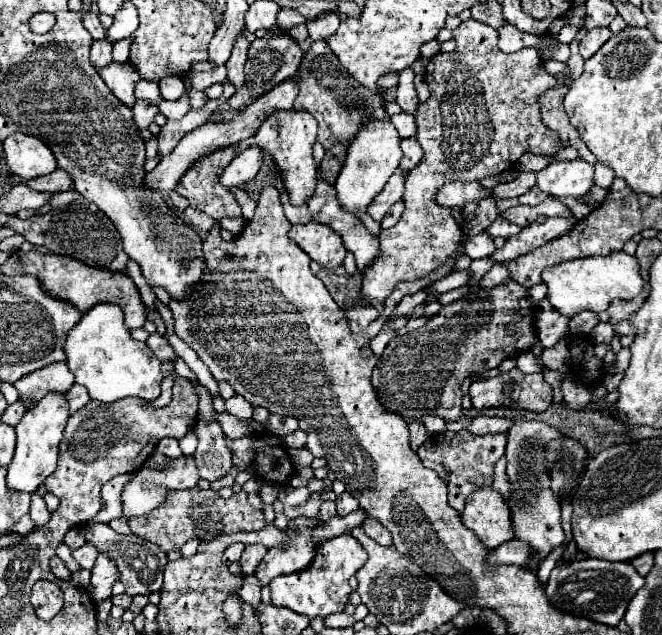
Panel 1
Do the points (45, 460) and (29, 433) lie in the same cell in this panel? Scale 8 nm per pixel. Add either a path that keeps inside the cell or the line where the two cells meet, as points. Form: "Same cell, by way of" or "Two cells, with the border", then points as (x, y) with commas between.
Same cell, by way of (32, 447)

